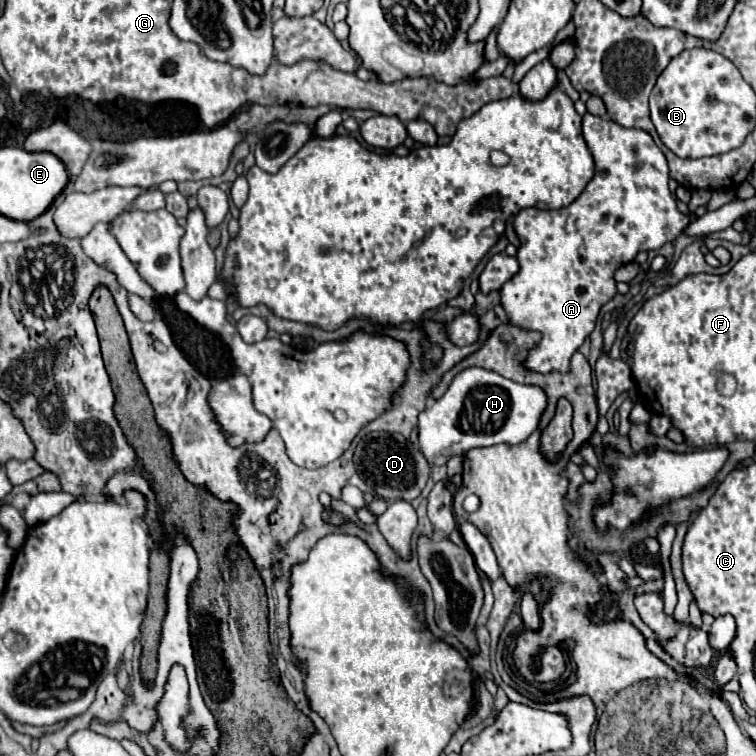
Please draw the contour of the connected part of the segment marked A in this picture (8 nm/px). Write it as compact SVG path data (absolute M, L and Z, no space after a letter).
M592 113L584 115L582 133L596 163L594 177L582 195L562 209L522 209L514 215L512 223L520 239L516 255L520 271L504 283L500 297L510 323L542 333L540 345L536 345L526 359L526 367L538 373L566 373L572 353L578 351L584 339L592 333L600 307L618 293L614 273L622 265L634 261L638 251L660 249L666 243L674 243L690 223L690 217L678 211L676 197L668 189L666 157L648 133L640 129L626 129L610 119L602 119Z

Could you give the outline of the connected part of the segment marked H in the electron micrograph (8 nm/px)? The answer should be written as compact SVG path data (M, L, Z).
M480 367L464 369L452 379L444 397L440 397L432 409L426 409L418 415L420 449L430 465L444 465L452 455L464 455L468 449L474 449L474 447L488 447L496 443L510 443L510 445L522 443L538 429L542 413L546 411L546 405L548 405L548 397L540 387L520 385L494 371L486 371Z

